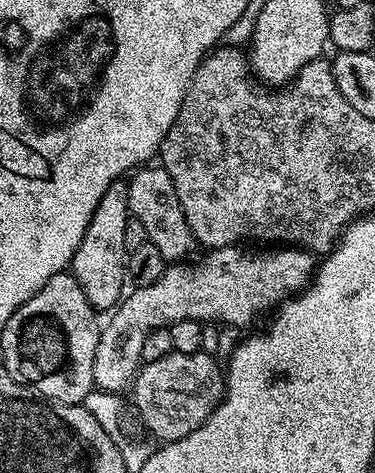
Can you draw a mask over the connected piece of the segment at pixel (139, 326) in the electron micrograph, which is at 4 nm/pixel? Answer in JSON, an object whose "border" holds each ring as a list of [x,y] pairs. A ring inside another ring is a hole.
{"border":[[[233,245],[231,247],[217,247],[215,249],[209,250],[208,255],[204,259],[204,263],[196,263],[191,267],[191,262],[181,261],[179,263],[174,263],[165,266],[162,277],[158,277],[158,281],[154,285],[146,285],[145,287],[136,287],[135,289],[129,290],[127,294],[121,298],[118,306],[111,312],[112,315],[106,322],[101,326],[100,329],[100,340],[98,341],[98,353],[94,353],[94,377],[92,378],[93,384],[101,391],[114,391],[117,393],[124,393],[129,390],[130,384],[133,379],[136,378],[137,371],[140,370],[142,366],[142,360],[144,354],[142,353],[142,345],[146,341],[149,331],[156,331],[160,327],[169,328],[173,323],[182,321],[183,319],[198,319],[201,321],[215,321],[217,324],[223,325],[228,324],[230,326],[236,326],[241,329],[247,328],[247,323],[252,323],[255,321],[259,315],[267,316],[269,313],[275,312],[276,308],[280,306],[281,303],[286,299],[291,299],[292,296],[300,294],[305,287],[308,286],[317,266],[317,260],[315,259],[313,252],[303,250],[299,247],[294,247],[291,245],[285,246],[283,249],[260,249],[264,251],[247,251],[247,246],[244,245]]]}

